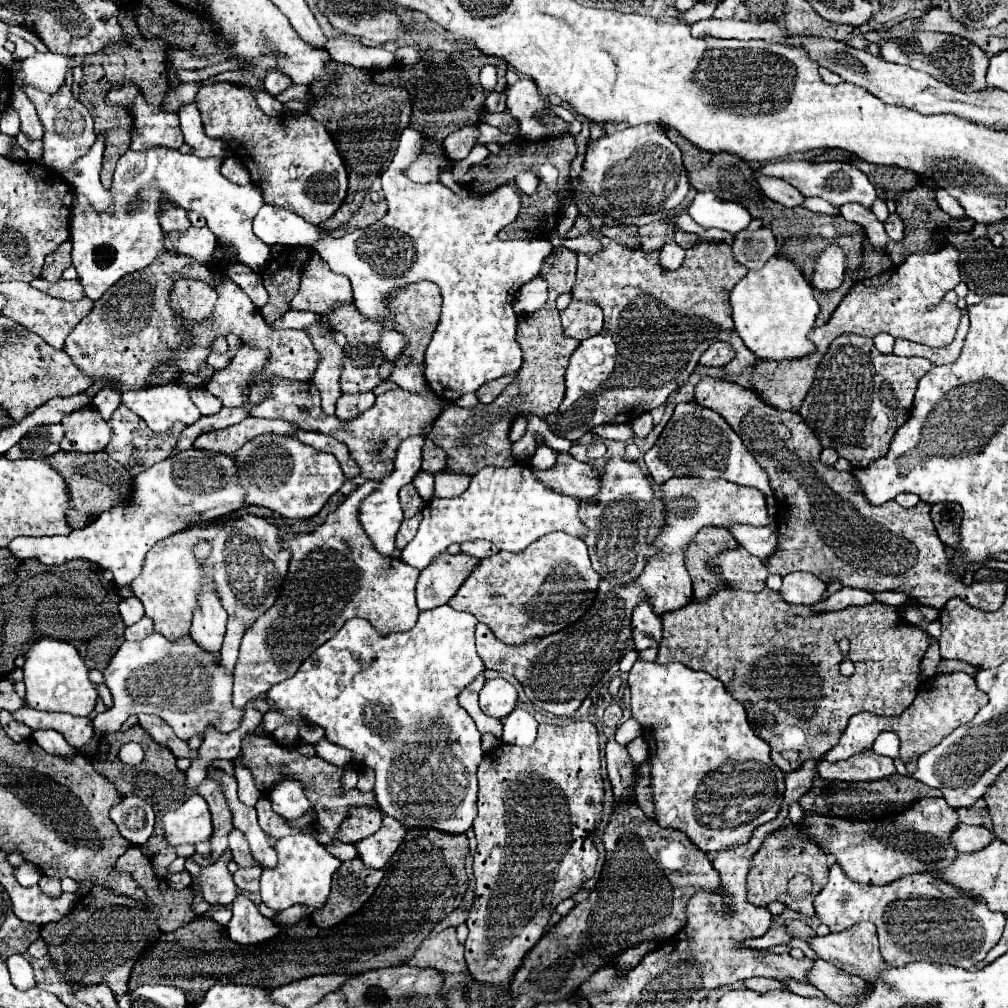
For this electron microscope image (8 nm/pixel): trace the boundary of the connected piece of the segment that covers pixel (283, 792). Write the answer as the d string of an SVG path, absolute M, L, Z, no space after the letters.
M295 779L277 783L269 793L269 799L273 803L273 811L287 821L295 821L311 809L309 801L301 793L301 783Z

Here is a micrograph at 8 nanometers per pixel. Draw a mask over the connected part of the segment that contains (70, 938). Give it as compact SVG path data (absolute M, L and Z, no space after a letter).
M129 847L117 861L115 871L131 873L133 879L147 891L147 903L115 895L113 891L95 885L87 895L77 899L73 911L59 923L47 923L41 927L41 937L49 945L51 965L63 983L83 987L105 983L113 995L119 997L127 993L131 969L145 945L159 939L161 933L171 933L187 925L195 919L195 913L191 909L193 891L189 887L177 891L167 883L167 879L155 879L155 871L139 847Z

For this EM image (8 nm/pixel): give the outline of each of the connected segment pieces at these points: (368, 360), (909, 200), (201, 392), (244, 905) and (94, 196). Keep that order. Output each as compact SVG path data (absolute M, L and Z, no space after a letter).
M349 303L347 307L339 307L335 315L321 315L317 319L329 327L337 327L337 331L341 331L347 337L347 345L343 347L343 375L341 375L343 393L373 391L379 383L383 383L383 377L379 375L379 367L387 359L379 355L379 331L383 331L383 323L379 323L379 319L367 319L365 315L359 315L353 303Z
M919 183L917 187L899 193L895 203L897 203L897 215L905 223L903 241L901 243L887 243L887 247L885 247L885 253L893 259L895 265L903 263L907 259L907 255L911 255L911 253L935 253L935 251L939 251L945 245L945 235L959 233L959 231L971 231L975 225L969 217L951 219L945 211L941 211L937 205L933 189L925 183Z
M191 389L191 401L201 411L201 415L213 415L223 407L221 401L213 397L207 389Z
M245 895L235 897L231 909L233 917L227 923L227 931L229 937L239 945L259 945L265 943L267 939L273 939L281 931L281 927L273 925L271 919L263 917L257 911L255 903Z
M97 137L95 145L85 157L75 163L75 169L63 173L63 179L79 195L85 195L97 211L111 211L111 191L105 189L99 181L101 161L103 161L103 137Z

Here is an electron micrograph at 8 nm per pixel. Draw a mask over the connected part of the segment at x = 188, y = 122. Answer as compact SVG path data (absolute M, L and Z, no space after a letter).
M187 103L179 107L181 131L185 135L185 143L191 147L193 155L199 157L229 157L231 149L221 139L211 139L205 135L201 125L201 115L195 103Z

